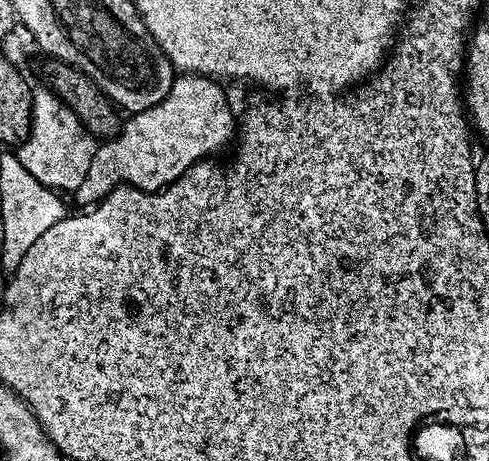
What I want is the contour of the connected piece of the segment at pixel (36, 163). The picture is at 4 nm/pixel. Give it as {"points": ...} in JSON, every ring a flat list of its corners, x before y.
{"points":[[47,89,35,93,30,135,19,145,16,155,22,166,41,185,67,192,78,189,84,182,96,148,95,139,79,122,78,115,62,103,53,91]]}

